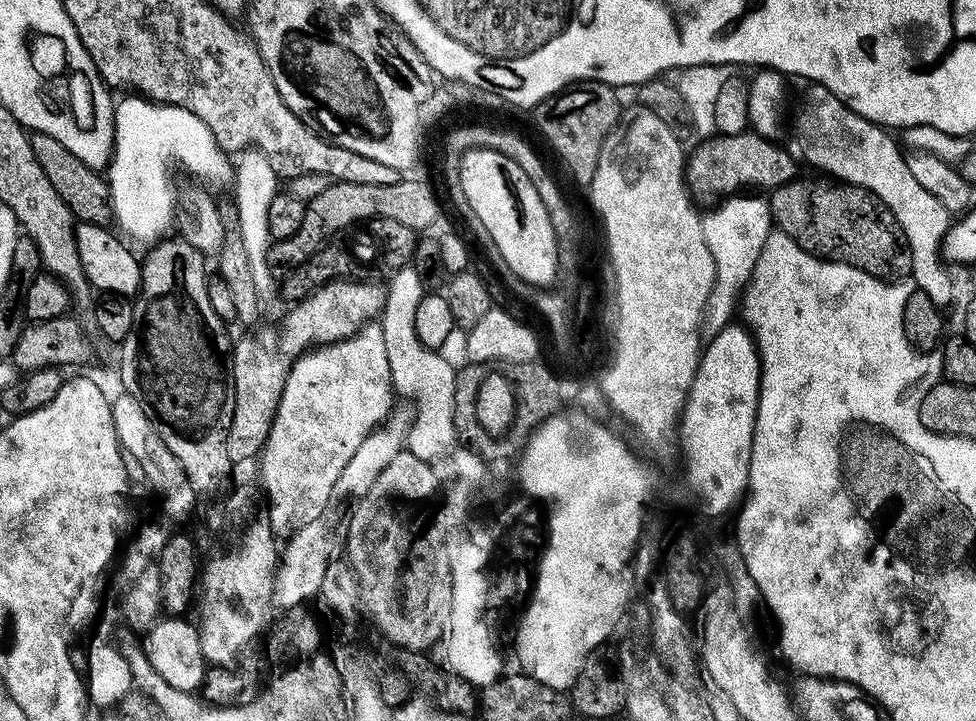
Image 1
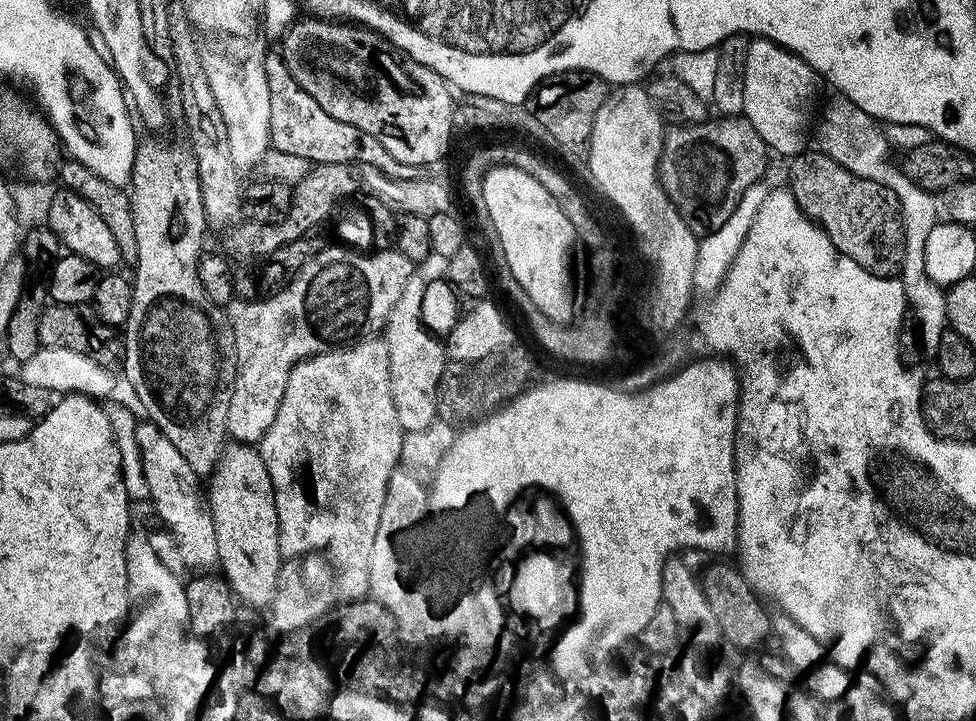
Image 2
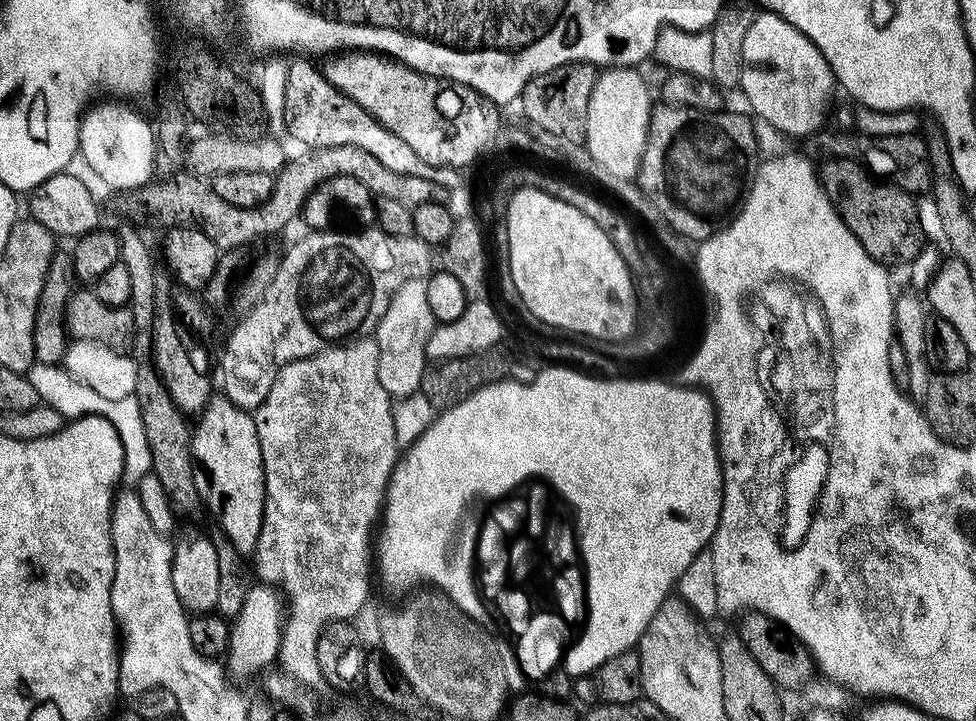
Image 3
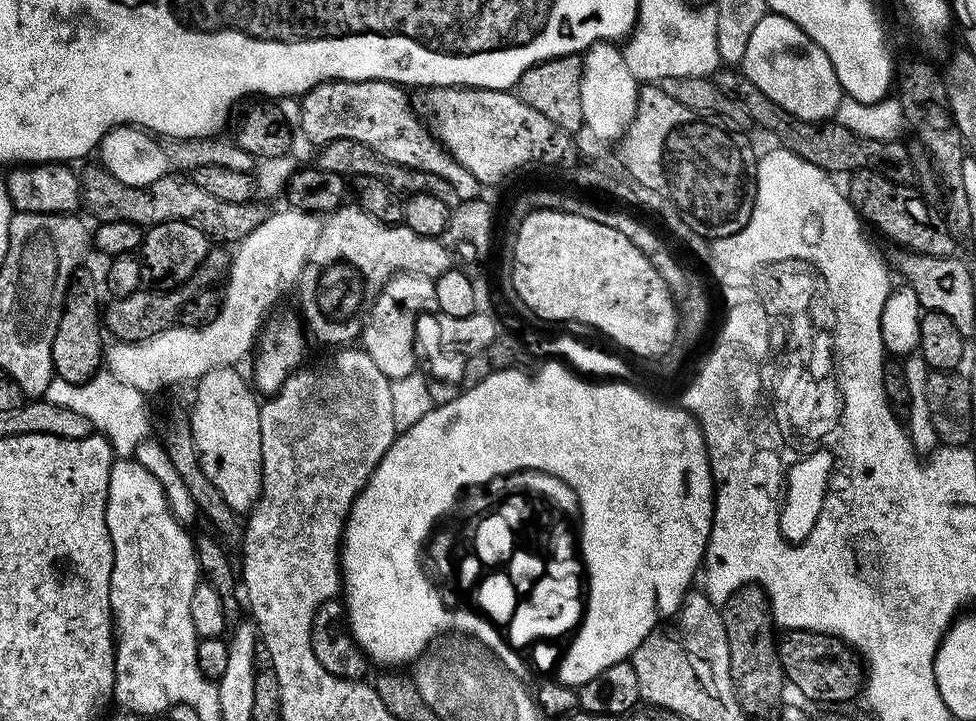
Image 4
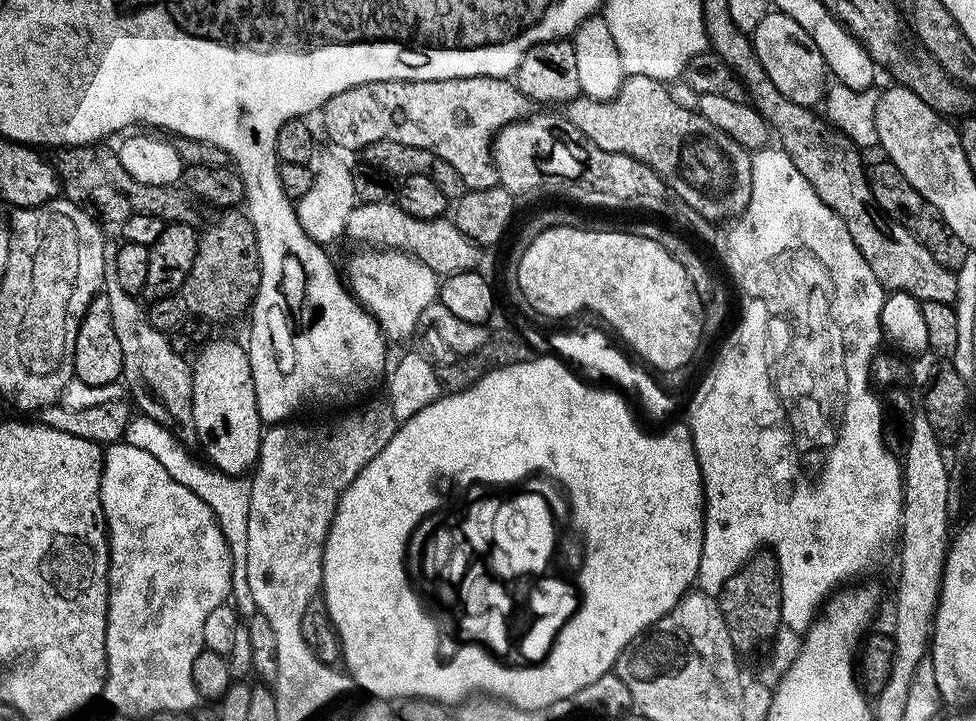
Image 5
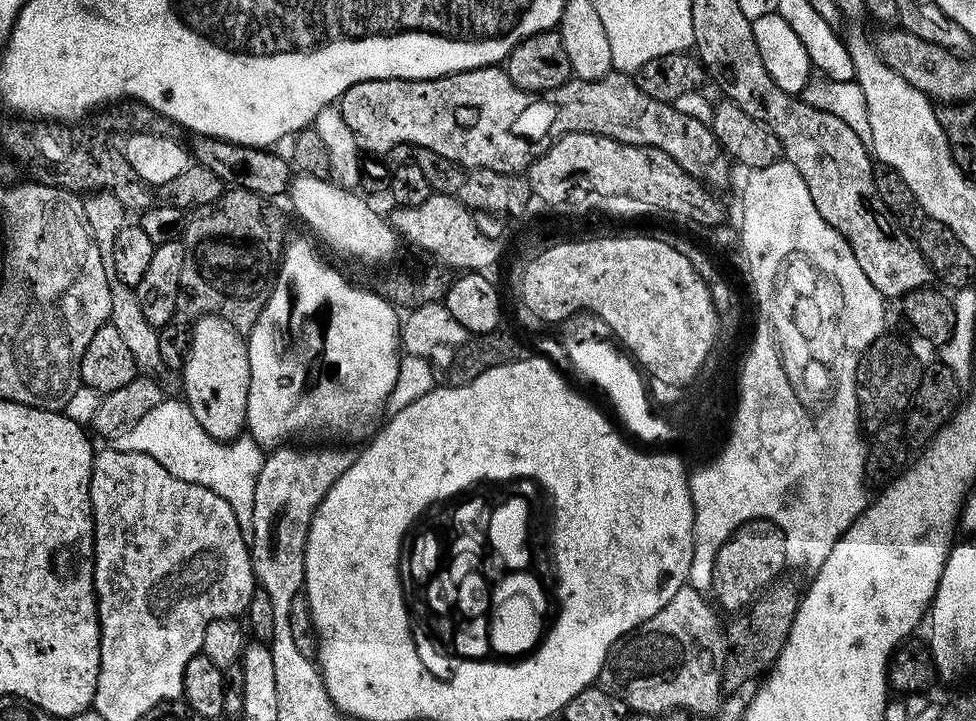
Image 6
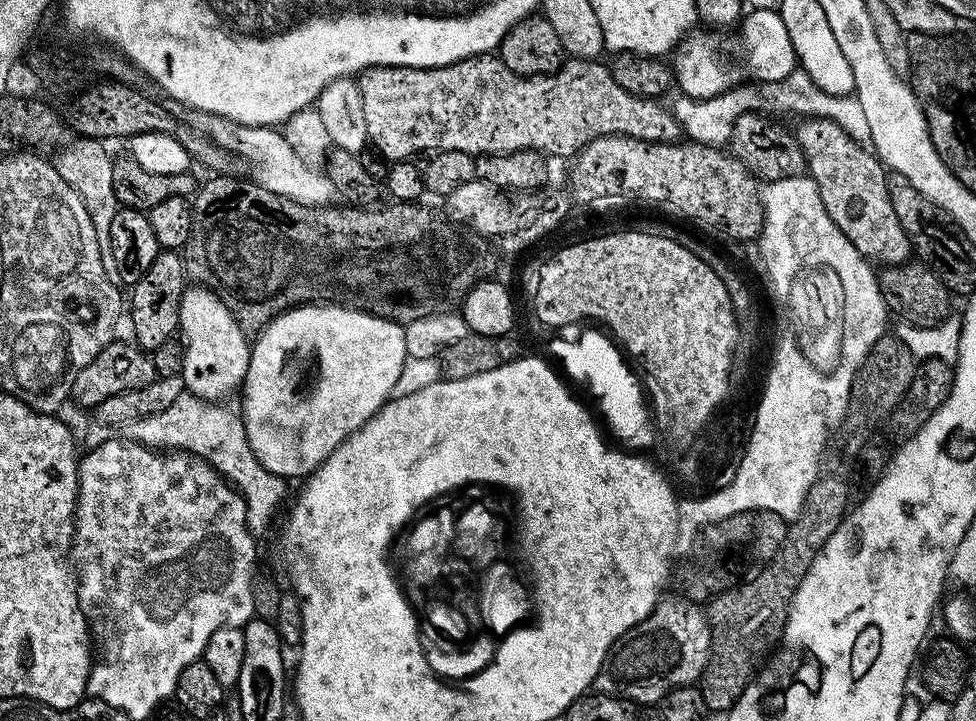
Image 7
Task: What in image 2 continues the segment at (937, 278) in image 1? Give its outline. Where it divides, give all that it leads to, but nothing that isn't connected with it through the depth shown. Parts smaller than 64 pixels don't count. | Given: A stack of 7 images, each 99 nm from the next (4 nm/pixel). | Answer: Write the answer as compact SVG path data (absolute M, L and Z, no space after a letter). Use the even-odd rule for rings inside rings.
M836 94L833 95L834 98L832 101L829 102L828 105L824 108L824 113L819 113L818 116L818 123L815 125L814 128L814 140L816 143L816 140L818 143L819 151L825 152L827 156L830 158L834 158L834 162L838 162L838 166L842 166L846 170L850 170L854 174L858 174L862 178L870 178L870 182L878 182L882 186L886 186L890 190L894 190L894 198L898 198L898 202L900 203L900 213L902 214L902 218L904 219L904 257L902 258L902 270L899 274L900 279L900 285L902 286L902 290L904 291L904 299L906 301L907 307L910 309L910 316L912 319L912 316L914 319L916 319L916 322L914 321L915 327L918 329L918 336L920 339L921 347L928 352L934 352L938 346L938 342L941 340L941 334L946 330L946 325L948 324L948 297L946 295L945 289L937 284L937 281L932 280L930 278L930 275L926 272L926 257L925 257L925 249L926 249L926 238L930 235L930 230L935 228L936 224L938 223L938 217L936 217L936 206L938 210L938 204L936 201L936 204L934 201L933 193L928 192L926 189L922 189L915 183L915 181L911 180L907 174L904 172L903 167L899 163L896 164L894 161L892 161L892 156L888 151L890 151L890 145L889 142L885 136L885 129L881 127L877 121L872 119L872 116L870 114L866 114L866 110L862 110L858 106L854 104L854 102L850 102L850 98L846 98L845 96Z

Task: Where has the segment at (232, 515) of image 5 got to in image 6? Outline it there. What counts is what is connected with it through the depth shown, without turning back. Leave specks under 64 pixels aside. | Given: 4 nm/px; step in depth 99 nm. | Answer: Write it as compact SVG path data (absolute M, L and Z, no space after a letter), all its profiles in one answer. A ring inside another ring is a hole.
M165 398L150 414L145 414L139 422L130 426L122 434L111 437L110 447L134 454L146 453L154 462L158 462L174 478L182 478L182 482L194 482L198 486L206 486L206 490L218 494L218 498L226 498L238 518L238 526L244 537L252 535L254 526L254 486L258 482L258 474L264 465L265 453L251 435L241 434L235 440L216 440L202 426L198 426L198 418L183 399Z

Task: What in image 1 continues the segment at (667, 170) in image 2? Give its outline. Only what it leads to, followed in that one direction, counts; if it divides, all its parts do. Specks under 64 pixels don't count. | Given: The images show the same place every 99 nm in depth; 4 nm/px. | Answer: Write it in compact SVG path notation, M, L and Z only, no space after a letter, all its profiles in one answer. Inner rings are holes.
M745 130L728 135L716 134L704 138L696 149L689 151L684 165L684 177L688 181L689 193L697 201L708 200L711 196L731 197L739 193L739 188L765 188L771 190L797 179L797 157L787 147L776 145L775 139L759 136L758 133Z

